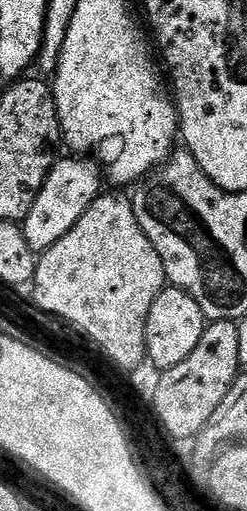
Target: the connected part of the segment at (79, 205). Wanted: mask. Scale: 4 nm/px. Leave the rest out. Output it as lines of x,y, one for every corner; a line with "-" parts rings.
91,158
71,159
75,160
56,159
51,173
47,175
45,186
41,188
41,194
37,196
37,202
33,204
33,210
21,221
25,242
29,242
36,254
45,253
49,246
61,242
61,238
65,238
65,234
77,226
81,214
85,214
85,210
89,210
89,206
101,194
100,165

